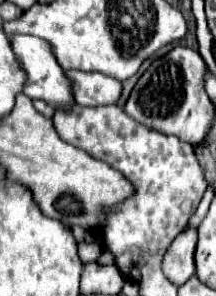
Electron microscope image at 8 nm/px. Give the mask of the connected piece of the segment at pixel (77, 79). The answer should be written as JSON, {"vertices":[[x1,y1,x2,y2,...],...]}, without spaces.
{"vertices":[[67,70,67,78,71,78,71,92,81,106,117,104,121,96,121,82,105,74,79,74,77,70]]}

